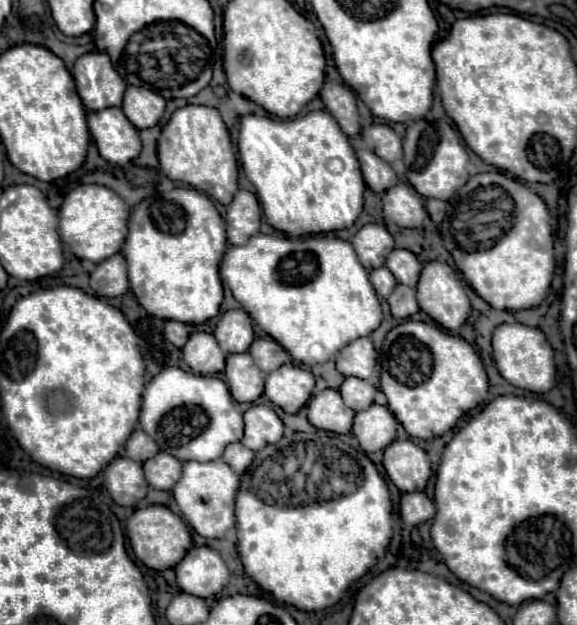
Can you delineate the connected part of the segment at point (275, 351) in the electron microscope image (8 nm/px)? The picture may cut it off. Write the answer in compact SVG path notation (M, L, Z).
M263 338L253 340L253 344L249 348L249 354L253 356L253 360L257 362L257 366L265 374L277 370L277 366L283 366L283 364L291 362L291 356L275 340L271 340L271 338L269 340L263 340Z

